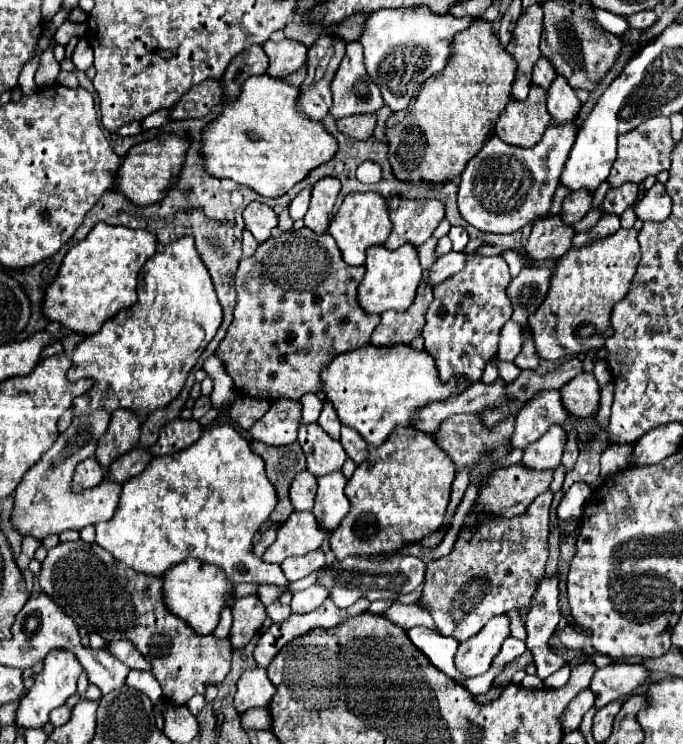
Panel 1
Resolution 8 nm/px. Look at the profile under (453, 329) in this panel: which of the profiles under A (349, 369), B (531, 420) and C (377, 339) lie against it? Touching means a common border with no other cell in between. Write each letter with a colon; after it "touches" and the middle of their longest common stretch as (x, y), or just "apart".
A: touches (437, 370)
B: apart
C: touches (425, 311)

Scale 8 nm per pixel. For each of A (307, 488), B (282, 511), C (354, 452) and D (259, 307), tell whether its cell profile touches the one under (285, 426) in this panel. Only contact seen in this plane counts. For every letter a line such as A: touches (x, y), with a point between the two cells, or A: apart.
A: apart
B: touches (272, 445)
C: apart
D: touches (285, 397)

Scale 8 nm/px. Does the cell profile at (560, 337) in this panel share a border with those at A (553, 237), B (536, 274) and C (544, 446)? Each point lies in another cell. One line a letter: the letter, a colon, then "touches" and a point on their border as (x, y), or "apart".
A: touches (565, 252)
B: touches (542, 301)
C: apart

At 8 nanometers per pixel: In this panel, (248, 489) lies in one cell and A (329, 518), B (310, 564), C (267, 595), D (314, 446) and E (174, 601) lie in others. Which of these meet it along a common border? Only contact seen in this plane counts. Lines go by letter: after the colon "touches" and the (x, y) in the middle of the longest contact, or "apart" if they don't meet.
A: apart
B: touches (284, 573)
C: touches (272, 585)
D: apart
E: touches (204, 562)

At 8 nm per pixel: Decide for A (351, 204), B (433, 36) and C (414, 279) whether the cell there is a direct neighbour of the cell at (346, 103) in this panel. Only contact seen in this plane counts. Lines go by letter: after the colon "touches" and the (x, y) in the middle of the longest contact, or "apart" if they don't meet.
A: apart
B: touches (369, 74)
C: apart

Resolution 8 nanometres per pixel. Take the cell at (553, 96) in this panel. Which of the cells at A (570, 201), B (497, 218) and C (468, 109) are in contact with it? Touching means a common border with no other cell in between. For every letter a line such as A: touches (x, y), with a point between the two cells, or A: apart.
A: apart
B: touches (563, 124)
C: apart

